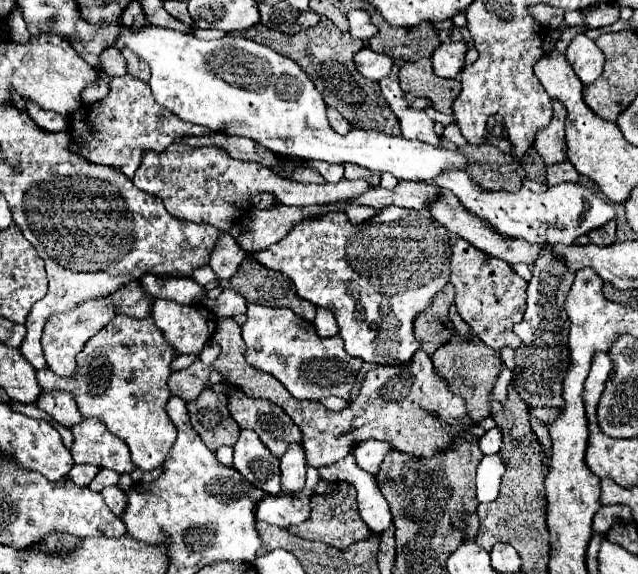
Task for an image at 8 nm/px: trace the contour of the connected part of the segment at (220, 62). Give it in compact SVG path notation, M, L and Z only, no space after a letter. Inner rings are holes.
M151 24L133 30L133 28L121 28L119 38L115 42L115 48L129 46L137 56L145 58L151 66L151 80L149 86L153 90L155 102L163 108L171 110L175 116L179 116L185 122L205 126L213 132L223 132L231 136L243 136L259 142L267 150L291 156L299 160L325 160L329 164L357 164L367 170L377 172L391 172L397 180L433 180L435 176L443 174L447 168L463 170L465 168L465 156L453 150L445 150L441 146L429 146L425 142L407 140L403 136L387 136L377 130L361 130L353 128L345 136L337 134L327 120L327 106L323 104L321 94L317 92L315 84L305 76L305 72L287 56L277 54L269 46L257 44L253 40L245 40L241 36L227 34L221 40L199 40L195 36L167 30L167 28L155 28Z

